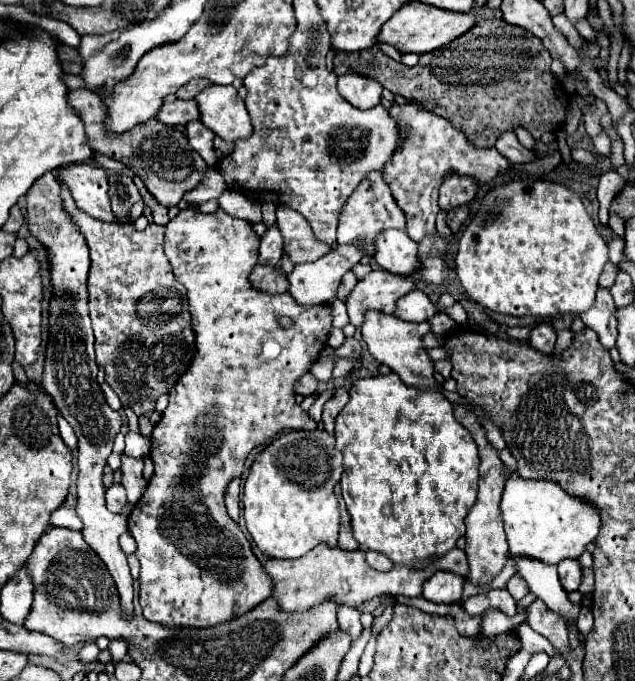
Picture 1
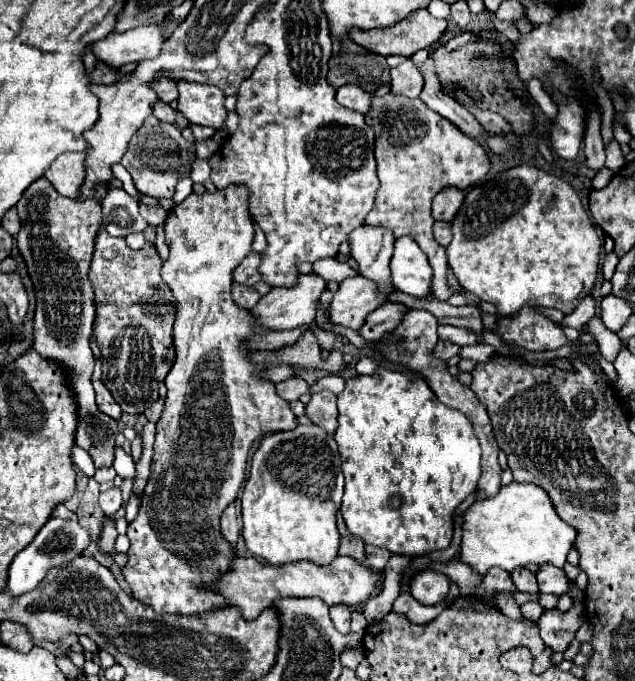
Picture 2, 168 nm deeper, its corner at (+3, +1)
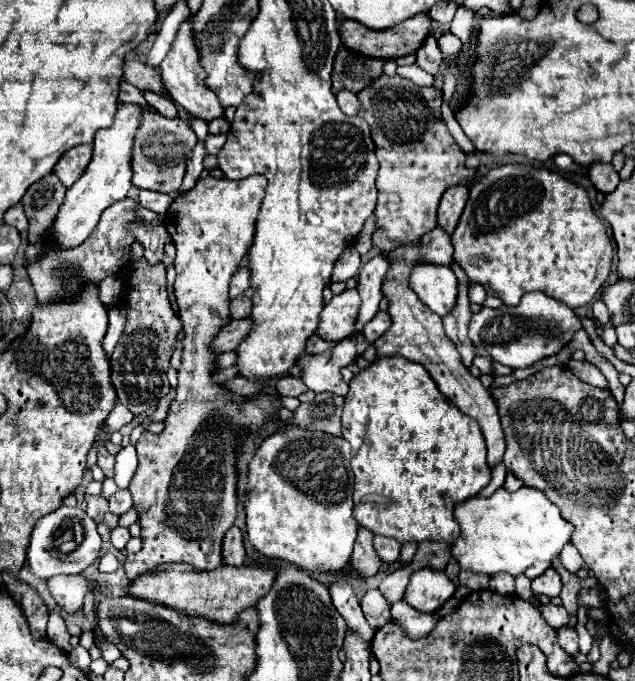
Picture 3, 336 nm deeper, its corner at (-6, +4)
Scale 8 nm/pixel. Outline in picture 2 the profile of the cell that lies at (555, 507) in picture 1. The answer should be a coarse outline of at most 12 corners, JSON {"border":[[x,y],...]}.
{"border":[[511,482],[463,512],[459,560],[485,576],[563,568],[577,532]]}

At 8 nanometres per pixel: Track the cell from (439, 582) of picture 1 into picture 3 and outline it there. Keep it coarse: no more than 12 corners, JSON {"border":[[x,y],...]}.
{"border":[[426,567],[410,577],[404,599],[434,613],[456,587],[444,571]]}

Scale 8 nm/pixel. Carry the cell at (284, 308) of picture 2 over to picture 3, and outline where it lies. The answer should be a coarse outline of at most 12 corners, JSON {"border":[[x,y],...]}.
{"border":[[252,317],[230,321],[216,337],[216,351],[232,351],[252,331]]}

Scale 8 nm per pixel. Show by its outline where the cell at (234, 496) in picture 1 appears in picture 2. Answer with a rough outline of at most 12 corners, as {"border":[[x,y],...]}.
{"border":[[235,504],[221,516],[221,532],[229,544],[239,538]]}

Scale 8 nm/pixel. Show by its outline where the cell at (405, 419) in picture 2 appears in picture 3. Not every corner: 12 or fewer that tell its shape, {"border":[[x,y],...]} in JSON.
{"border":[[378,357],[342,413],[354,519],[454,543],[490,483],[478,423]]}

